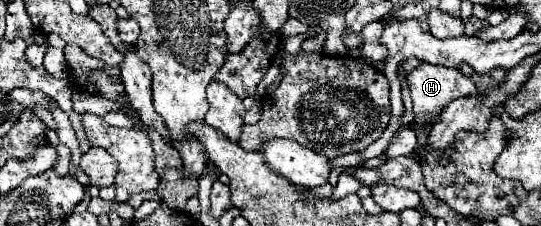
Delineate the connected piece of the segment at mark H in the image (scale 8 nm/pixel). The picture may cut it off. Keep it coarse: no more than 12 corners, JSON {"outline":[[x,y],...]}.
{"outline":[[459,69],[409,73],[413,121],[429,127],[457,97],[479,95]]}

